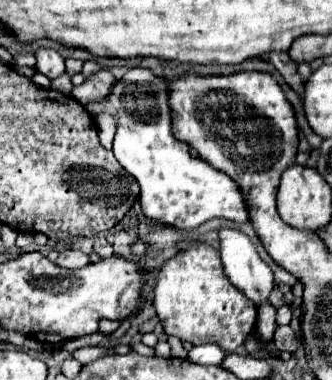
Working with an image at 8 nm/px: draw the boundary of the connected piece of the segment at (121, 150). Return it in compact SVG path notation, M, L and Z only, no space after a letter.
M130 69L122 81L118 81L112 89L112 95L102 101L104 113L116 115L118 123L116 129L116 145L114 155L118 163L138 181L140 185L140 203L142 203L142 215L154 223L160 225L172 225L178 229L194 229L204 221L210 221L214 217L222 217L236 223L248 223L248 205L246 199L238 187L226 173L214 169L204 159L194 159L190 155L190 147L186 143L178 143L178 139L172 135L172 121L170 121L170 107L168 107L168 83L164 79L154 77L148 69Z

